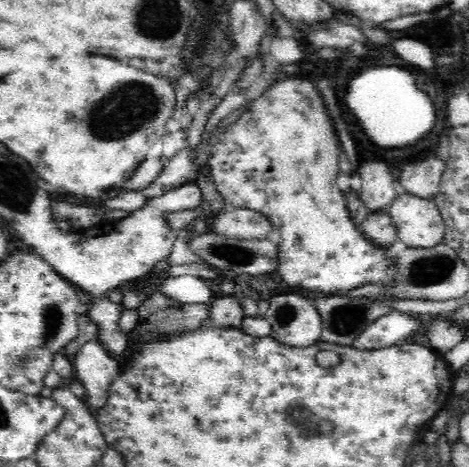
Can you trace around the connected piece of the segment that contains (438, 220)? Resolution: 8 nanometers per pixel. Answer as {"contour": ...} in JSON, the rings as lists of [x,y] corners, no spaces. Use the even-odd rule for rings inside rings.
{"contour":[[[399,190],[398,196],[385,212],[389,214],[396,227],[400,246],[431,248],[444,242],[445,222],[433,199],[425,200]]]}

